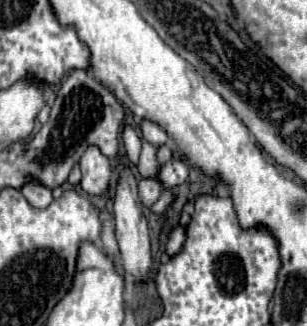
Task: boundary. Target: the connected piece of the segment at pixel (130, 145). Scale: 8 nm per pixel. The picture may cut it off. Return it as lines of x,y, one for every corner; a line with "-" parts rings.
129,124
123,130
123,144
127,150
127,158
133,166
139,164
139,154
141,154
141,140
137,136
137,132
133,128
129,128

